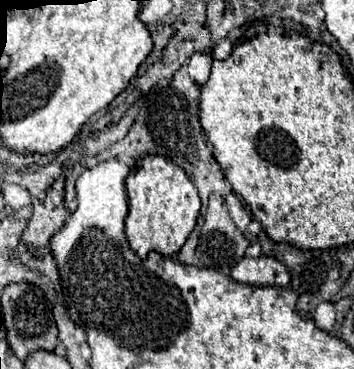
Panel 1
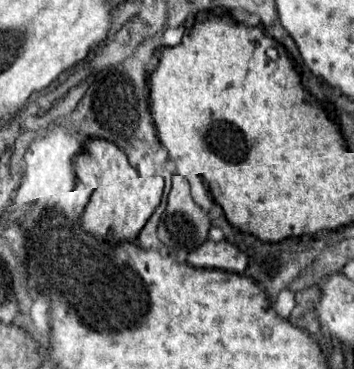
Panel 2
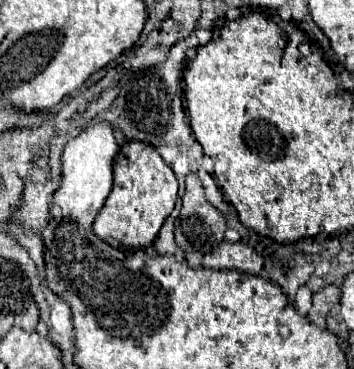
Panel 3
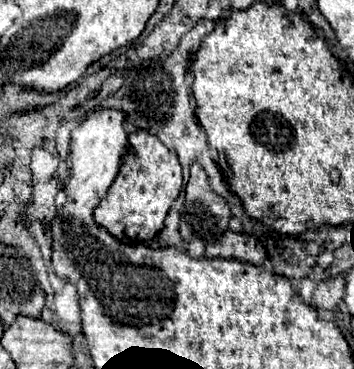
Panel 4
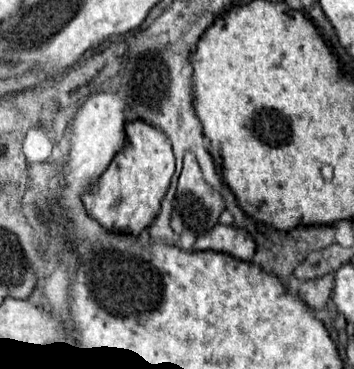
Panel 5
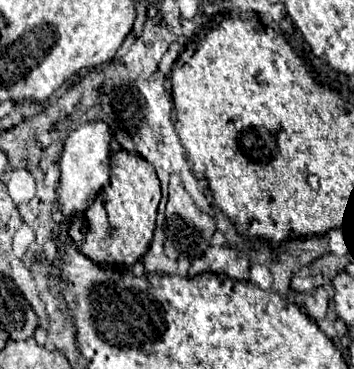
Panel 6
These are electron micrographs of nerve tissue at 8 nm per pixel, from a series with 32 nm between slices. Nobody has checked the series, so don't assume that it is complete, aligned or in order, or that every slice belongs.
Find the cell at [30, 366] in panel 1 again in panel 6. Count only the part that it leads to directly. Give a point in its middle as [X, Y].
[25, 368]

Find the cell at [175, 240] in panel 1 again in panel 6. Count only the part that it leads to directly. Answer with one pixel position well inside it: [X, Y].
[120, 224]

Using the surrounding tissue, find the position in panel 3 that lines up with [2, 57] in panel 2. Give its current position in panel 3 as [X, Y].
[34, 61]

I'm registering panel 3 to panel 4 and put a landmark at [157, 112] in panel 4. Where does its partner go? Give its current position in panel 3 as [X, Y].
[152, 123]

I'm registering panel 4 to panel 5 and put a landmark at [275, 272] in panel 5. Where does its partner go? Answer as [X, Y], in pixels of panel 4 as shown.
[286, 276]

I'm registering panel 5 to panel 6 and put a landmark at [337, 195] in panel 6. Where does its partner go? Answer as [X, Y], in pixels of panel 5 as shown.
[349, 187]

